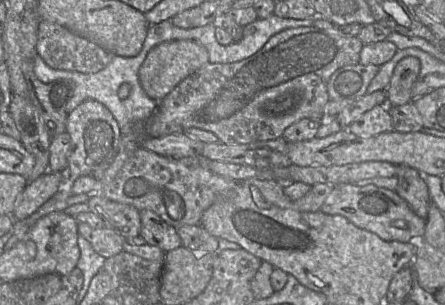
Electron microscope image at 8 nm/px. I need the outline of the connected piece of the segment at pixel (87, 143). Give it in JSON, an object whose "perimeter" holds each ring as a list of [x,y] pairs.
{"perimeter":[[[86,100],[68,114],[67,132],[71,138],[71,147],[68,168],[63,174],[65,173],[65,183],[71,191],[73,182],[81,176],[102,179],[118,153],[121,129],[112,113],[102,103]]]}

